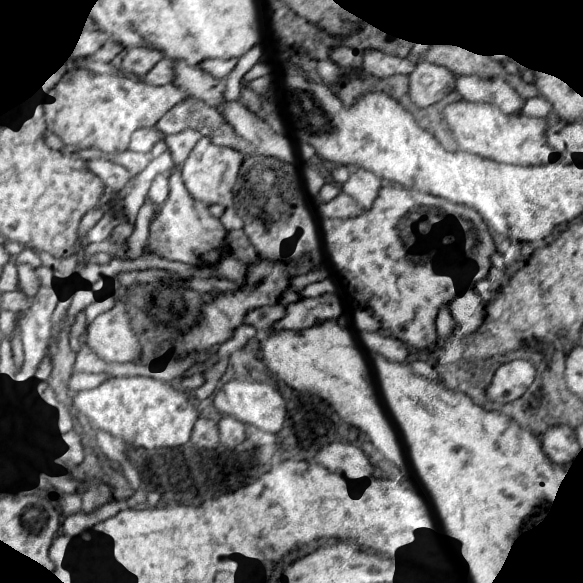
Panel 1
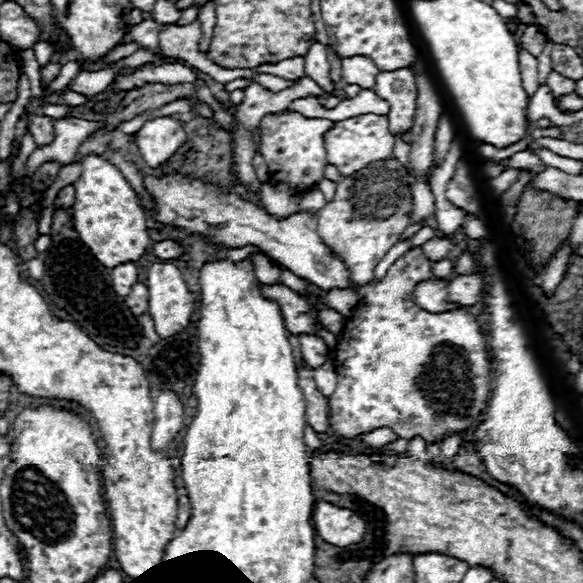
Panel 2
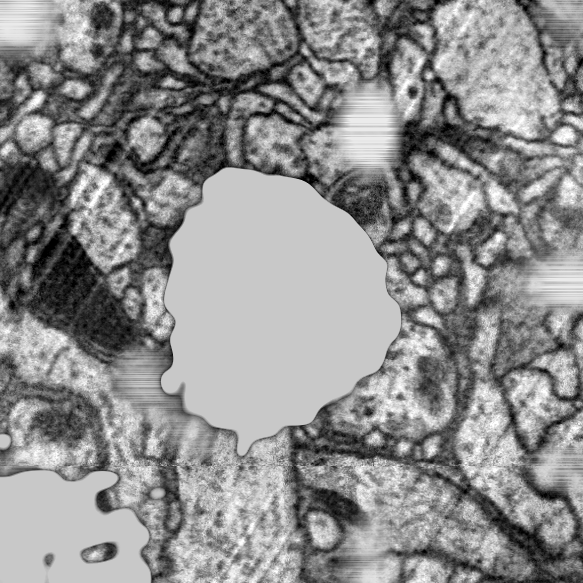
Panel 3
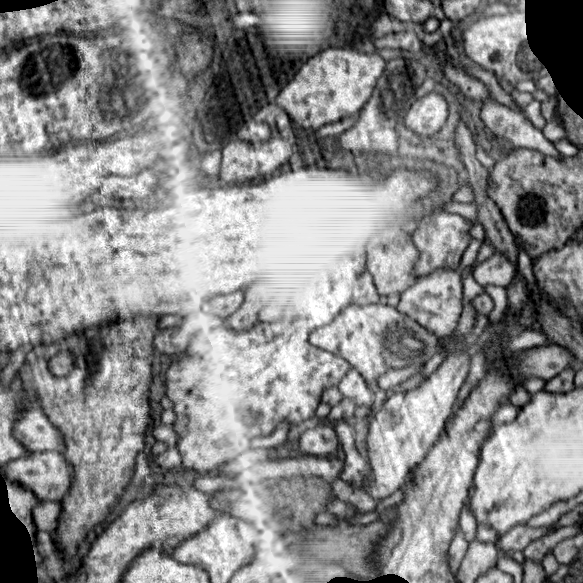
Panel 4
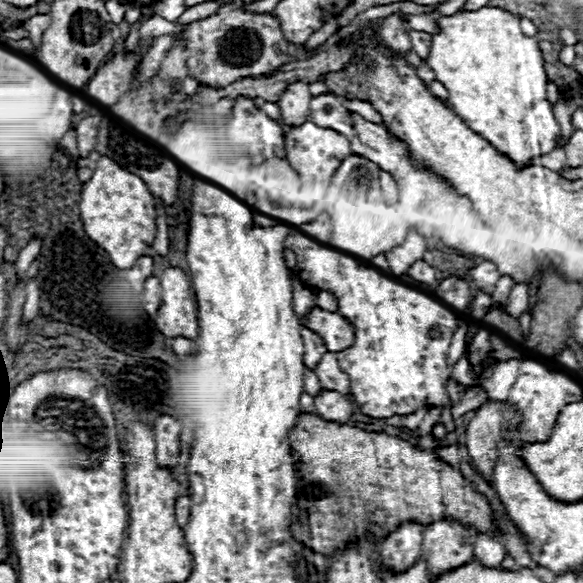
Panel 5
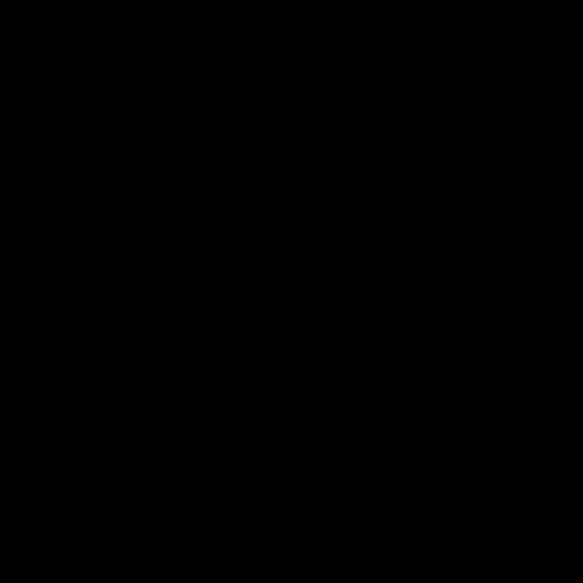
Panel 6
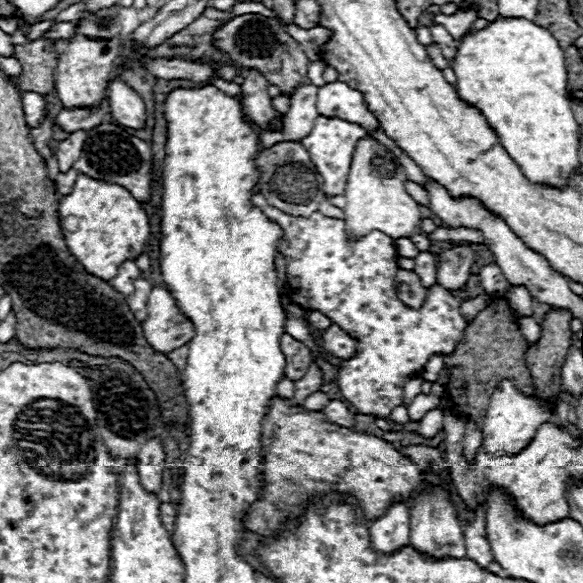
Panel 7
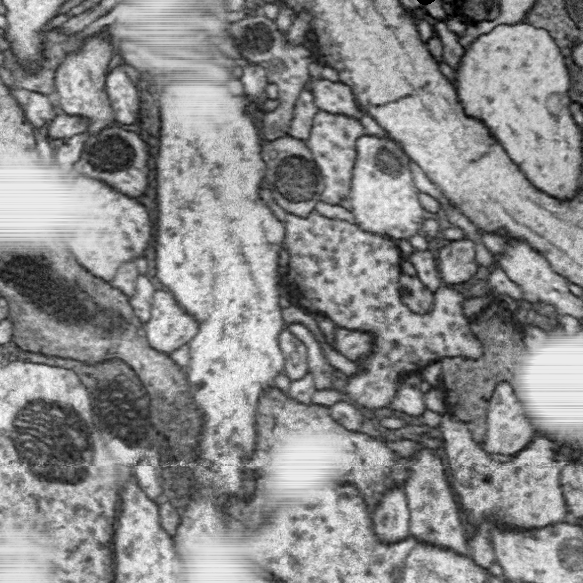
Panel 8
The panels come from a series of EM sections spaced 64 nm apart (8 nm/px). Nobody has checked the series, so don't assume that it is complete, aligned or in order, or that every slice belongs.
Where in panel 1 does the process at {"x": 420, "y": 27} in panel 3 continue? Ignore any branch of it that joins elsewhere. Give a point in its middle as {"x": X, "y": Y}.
{"x": 138, "y": 62}

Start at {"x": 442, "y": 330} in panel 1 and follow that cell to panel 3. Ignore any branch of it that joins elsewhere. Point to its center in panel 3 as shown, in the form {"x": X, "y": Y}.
{"x": 375, "y": 440}

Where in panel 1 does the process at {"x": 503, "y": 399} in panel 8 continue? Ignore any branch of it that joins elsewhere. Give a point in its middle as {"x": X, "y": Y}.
{"x": 482, "y": 130}

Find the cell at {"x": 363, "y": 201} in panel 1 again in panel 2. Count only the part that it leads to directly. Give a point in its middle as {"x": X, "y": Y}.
{"x": 467, "y": 290}

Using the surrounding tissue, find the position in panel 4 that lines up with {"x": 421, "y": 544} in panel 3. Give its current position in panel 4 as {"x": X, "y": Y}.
{"x": 64, "y": 465}

